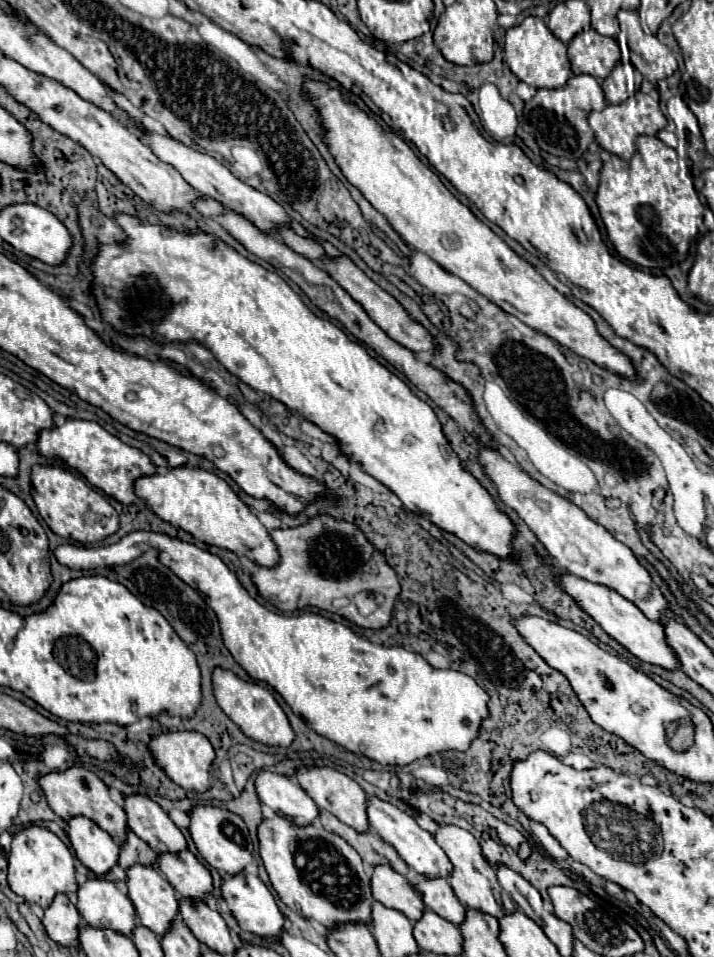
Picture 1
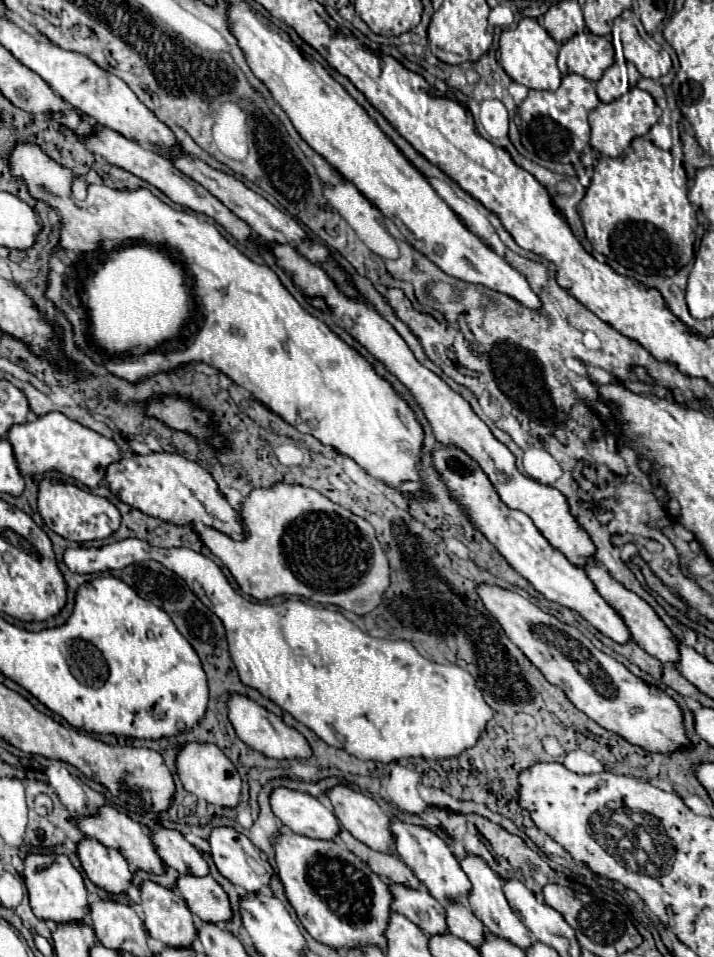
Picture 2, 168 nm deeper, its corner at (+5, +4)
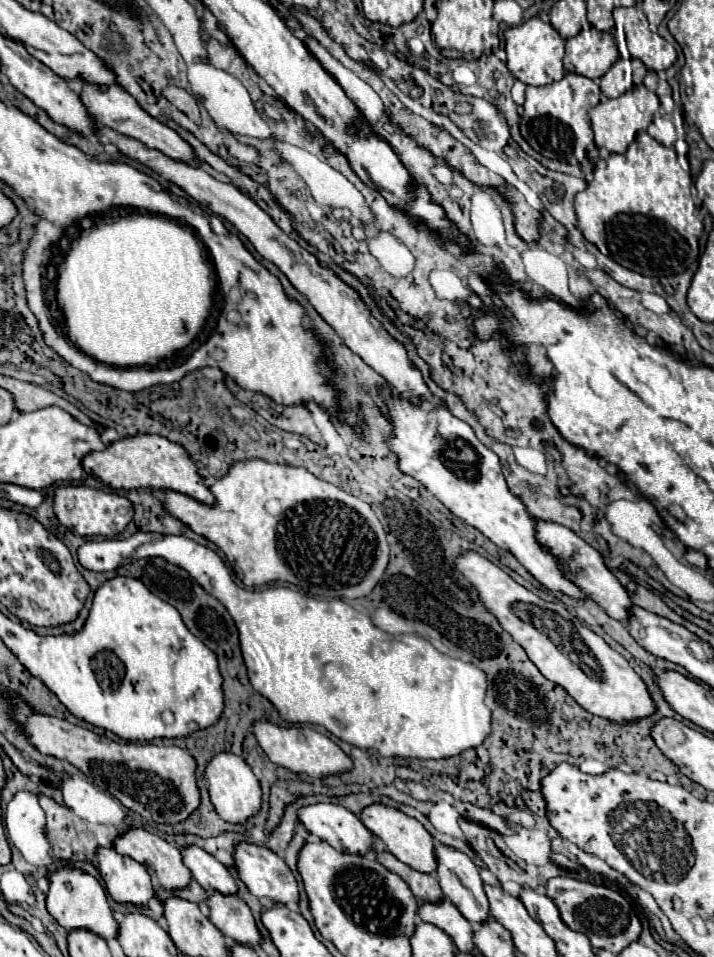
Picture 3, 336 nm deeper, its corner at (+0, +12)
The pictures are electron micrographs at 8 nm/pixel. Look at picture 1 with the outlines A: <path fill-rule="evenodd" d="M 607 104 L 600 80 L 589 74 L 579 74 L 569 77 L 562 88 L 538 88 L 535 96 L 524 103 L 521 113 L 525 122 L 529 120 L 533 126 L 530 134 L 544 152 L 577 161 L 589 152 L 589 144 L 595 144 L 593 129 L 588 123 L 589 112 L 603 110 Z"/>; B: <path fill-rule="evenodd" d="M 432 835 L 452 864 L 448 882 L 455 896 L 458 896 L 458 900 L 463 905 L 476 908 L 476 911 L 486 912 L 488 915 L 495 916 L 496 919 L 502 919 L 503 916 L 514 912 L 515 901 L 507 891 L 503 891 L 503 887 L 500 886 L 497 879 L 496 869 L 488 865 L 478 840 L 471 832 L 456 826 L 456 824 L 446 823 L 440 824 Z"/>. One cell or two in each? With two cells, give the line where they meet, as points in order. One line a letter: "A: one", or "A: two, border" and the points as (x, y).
A: one
B: one

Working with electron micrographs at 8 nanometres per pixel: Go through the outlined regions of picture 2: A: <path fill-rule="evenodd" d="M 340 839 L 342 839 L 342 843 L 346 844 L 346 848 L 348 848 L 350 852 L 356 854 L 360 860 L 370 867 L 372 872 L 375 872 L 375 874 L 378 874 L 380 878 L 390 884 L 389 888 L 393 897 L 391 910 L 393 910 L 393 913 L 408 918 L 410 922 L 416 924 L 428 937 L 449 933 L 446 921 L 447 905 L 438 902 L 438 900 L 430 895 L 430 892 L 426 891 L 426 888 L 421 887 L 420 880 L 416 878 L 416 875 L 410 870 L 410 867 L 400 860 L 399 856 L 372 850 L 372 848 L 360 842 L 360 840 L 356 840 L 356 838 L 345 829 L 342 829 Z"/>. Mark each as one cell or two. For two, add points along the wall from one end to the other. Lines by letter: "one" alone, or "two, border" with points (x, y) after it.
A: two, border (390, 884), (392, 882), (402, 883), (413, 888), (421, 887)

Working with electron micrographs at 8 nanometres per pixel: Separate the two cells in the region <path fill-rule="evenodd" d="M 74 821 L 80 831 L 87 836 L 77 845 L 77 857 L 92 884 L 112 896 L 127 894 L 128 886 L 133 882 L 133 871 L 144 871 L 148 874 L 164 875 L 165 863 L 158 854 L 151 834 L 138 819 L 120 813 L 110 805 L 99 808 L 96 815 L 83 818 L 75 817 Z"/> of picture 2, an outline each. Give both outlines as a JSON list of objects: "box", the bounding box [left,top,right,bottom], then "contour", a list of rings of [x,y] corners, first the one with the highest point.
[{"box":[74,804,165,875],"contour":[[[110,804],[99,808],[96,815],[92,814],[91,816],[83,818],[75,817],[74,821],[87,838],[98,840],[98,842],[106,846],[106,848],[113,848],[113,850],[121,852],[131,868],[131,871],[140,870],[155,875],[165,874],[164,860],[162,860],[158,854],[151,834],[149,834],[146,829],[145,832],[142,830],[145,826],[141,824],[138,819],[120,813]]]},{"box":[77,838,134,896],"contour":[[[92,838],[82,839],[77,852],[82,868],[94,886],[112,896],[128,893],[134,874],[121,852],[106,848]]]}]

